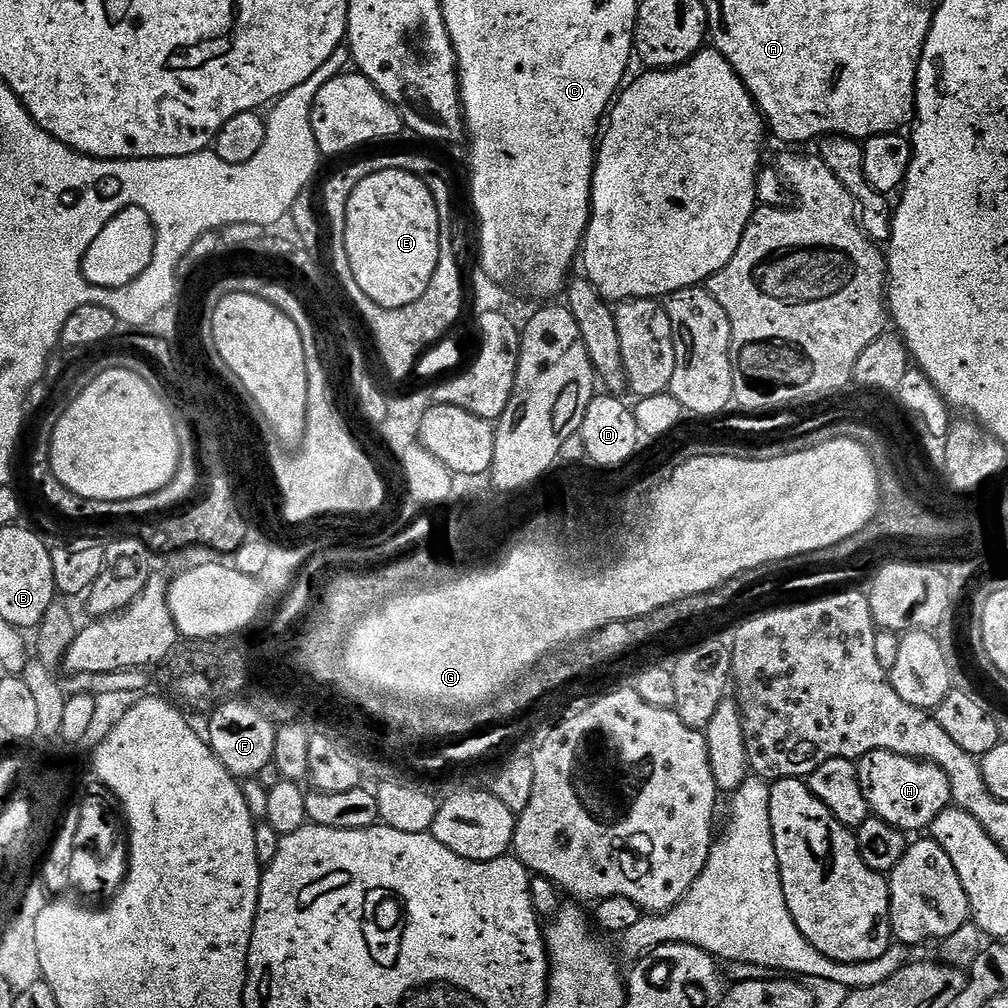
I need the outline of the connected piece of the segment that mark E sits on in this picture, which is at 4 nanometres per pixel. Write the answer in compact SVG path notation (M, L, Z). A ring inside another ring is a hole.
M386 169L358 182L344 211L344 249L346 258L350 258L354 282L358 282L362 294L383 308L401 308L410 306L410 302L418 302L418 298L426 294L426 286L430 286L430 278L434 278L434 270L438 266L442 239L440 228L442 222L438 218L434 198L427 183L416 173Z

